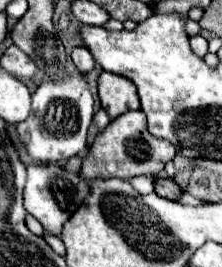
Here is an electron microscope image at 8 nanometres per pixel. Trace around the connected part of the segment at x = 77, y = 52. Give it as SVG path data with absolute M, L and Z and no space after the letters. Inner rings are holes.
M74 47L72 49L72 61L78 67L78 71L90 71L94 67L94 57L90 55L90 51L86 47Z

